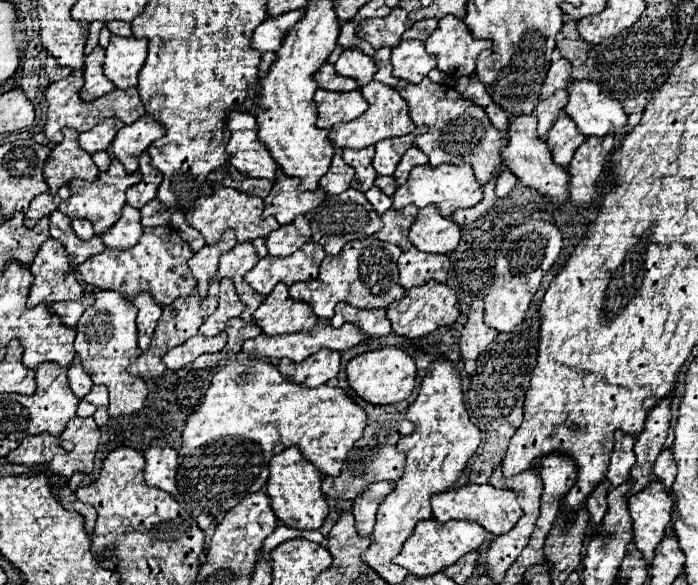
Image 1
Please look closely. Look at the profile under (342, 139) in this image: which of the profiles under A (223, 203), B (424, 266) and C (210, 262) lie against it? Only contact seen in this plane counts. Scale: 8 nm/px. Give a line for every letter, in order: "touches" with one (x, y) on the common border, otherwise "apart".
A: apart
B: apart
C: apart

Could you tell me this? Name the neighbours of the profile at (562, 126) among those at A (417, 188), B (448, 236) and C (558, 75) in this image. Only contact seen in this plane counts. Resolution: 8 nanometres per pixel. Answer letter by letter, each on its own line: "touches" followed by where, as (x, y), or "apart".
A: apart
B: apart
C: apart

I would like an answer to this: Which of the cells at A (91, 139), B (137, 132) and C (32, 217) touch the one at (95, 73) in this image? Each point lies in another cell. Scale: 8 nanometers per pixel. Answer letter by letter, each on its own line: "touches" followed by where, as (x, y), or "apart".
A: apart
B: apart
C: apart

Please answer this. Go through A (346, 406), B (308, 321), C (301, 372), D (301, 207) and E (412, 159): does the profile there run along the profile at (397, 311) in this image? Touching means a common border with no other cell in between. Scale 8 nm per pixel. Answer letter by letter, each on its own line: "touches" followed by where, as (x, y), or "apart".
A: apart
B: apart
C: apart
D: apart
E: apart

